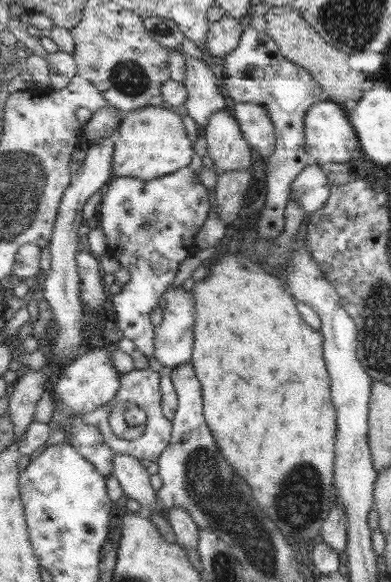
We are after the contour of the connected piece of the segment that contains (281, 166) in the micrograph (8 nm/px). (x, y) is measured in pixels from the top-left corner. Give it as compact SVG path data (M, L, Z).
M249 16L243 20L242 33L238 40L236 48L234 48L229 54L222 57L223 64L221 64L222 74L220 77L219 85L227 90L227 94L231 97L231 100L238 103L259 103L266 108L269 118L273 123L274 128L274 149L271 155L267 157L267 164L264 169L266 176L265 188L266 197L265 205L259 207L258 218L256 219L256 225L254 230L257 236L260 238L266 238L266 236L276 236L283 230L283 209L285 203L290 196L290 186L295 177L306 164L311 164L313 159L305 152L304 149L304 134L303 134L303 117L306 108L309 108L314 102L320 100L329 100L328 96L322 92L322 88L313 80L312 76L298 64L289 62L278 51L276 44L272 41L270 36L265 30L256 31L249 26Z

